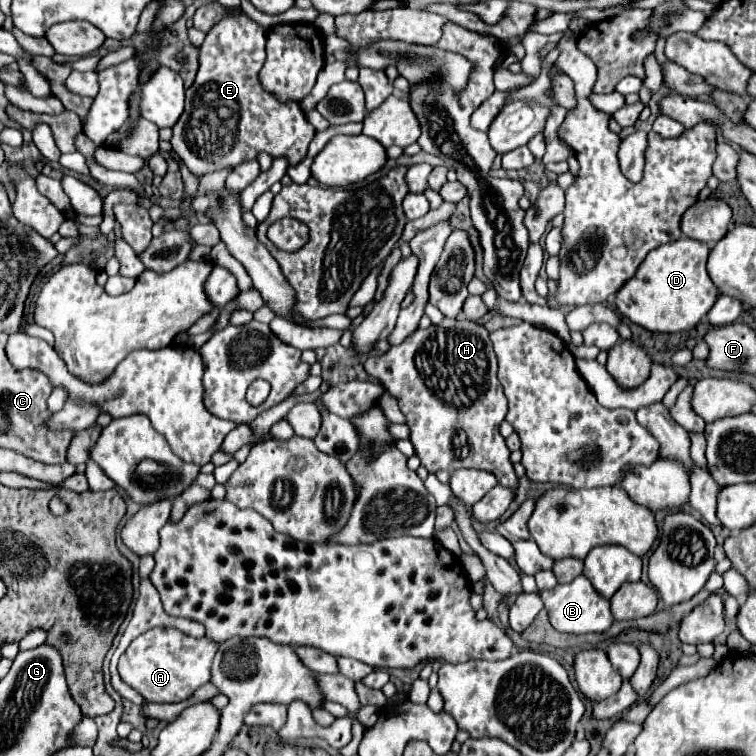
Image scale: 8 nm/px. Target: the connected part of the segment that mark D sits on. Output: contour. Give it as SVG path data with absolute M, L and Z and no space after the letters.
M689 238L651 250L637 274L617 292L619 314L651 332L691 330L713 308L719 296L707 274L707 256L709 246Z

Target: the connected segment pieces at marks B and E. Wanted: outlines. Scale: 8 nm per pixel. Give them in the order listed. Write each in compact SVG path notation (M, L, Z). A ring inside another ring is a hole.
M577 576L569 584L557 584L551 590L543 590L541 600L545 604L545 610L549 612L549 622L559 632L567 632L567 634L605 632L615 620L609 608L609 600L601 598L601 594L597 594L597 590L591 586L591 582L585 576Z
M241 6L225 14L205 36L205 42L199 50L199 72L193 86L187 90L185 112L179 122L173 126L171 146L173 152L187 164L189 172L197 178L223 170L235 168L241 162L255 160L259 152L269 152L271 158L287 158L289 166L299 164L307 156L309 142L315 136L315 128L305 118L301 106L293 100L281 102L275 94L267 92L259 82L259 70L265 62L265 28L253 22Z

